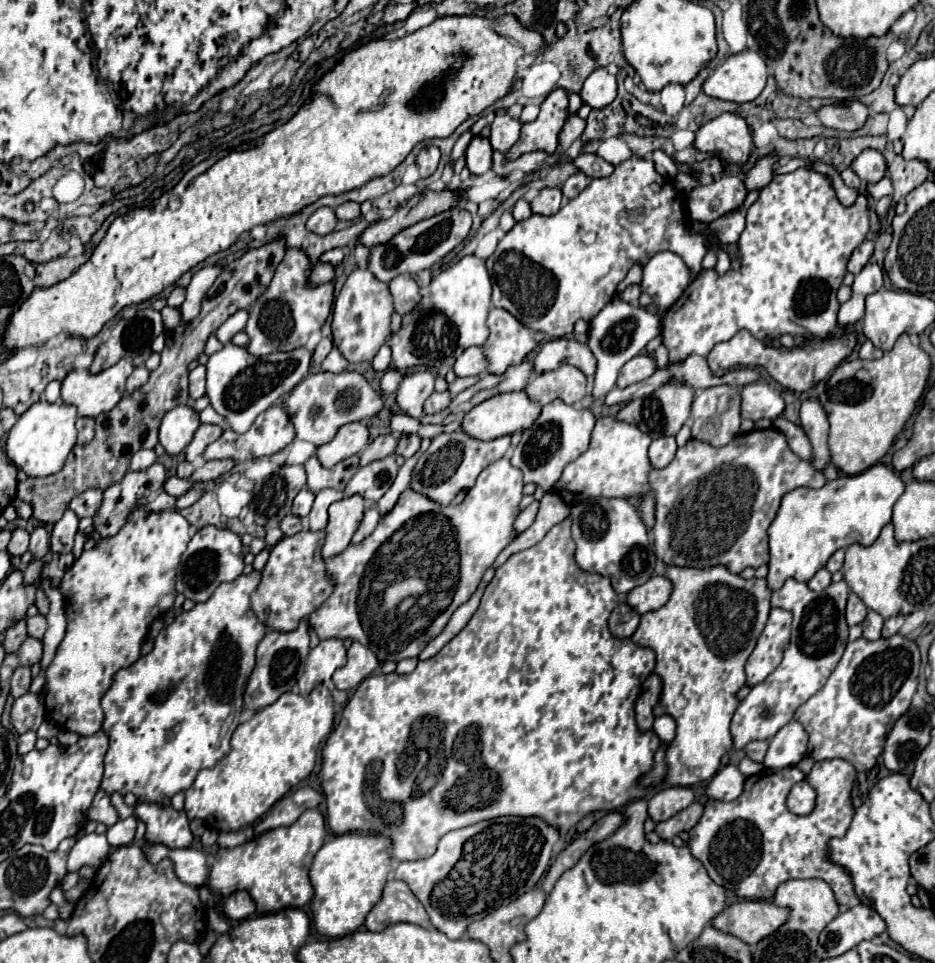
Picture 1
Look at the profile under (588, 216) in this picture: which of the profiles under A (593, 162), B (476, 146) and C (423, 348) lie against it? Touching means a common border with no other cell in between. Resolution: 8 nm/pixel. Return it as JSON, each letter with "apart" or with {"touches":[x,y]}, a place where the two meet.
{"A":{"touches":[604,176]},"B":"apart","C":{"touches":[490,281]}}

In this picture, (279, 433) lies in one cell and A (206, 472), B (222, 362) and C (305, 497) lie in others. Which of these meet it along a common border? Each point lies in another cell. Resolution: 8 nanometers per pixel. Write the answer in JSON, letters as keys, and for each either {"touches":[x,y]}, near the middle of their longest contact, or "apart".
{"A":{"touches":[222,458]},"B":{"touches":[254,420]},"C":"apart"}

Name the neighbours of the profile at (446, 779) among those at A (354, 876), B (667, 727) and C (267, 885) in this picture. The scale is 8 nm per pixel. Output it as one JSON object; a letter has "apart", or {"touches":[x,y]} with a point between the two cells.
{"A":{"touches":[372,833]},"B":{"touches":[657,735]},"C":{"touches":[326,826]}}

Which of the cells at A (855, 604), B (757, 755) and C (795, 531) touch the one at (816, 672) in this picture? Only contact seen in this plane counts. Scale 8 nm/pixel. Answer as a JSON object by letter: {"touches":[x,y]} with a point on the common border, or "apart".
{"A":{"touches":[845,609]},"B":{"touches":[754,740]},"C":{"touches":[787,579]}}

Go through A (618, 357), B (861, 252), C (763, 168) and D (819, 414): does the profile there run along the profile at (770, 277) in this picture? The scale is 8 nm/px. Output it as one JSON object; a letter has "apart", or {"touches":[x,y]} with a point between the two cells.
{"A":{"touches":[660,323]},"B":{"touches":[851,254]},"C":{"touches":[767,183]},"D":"apart"}

